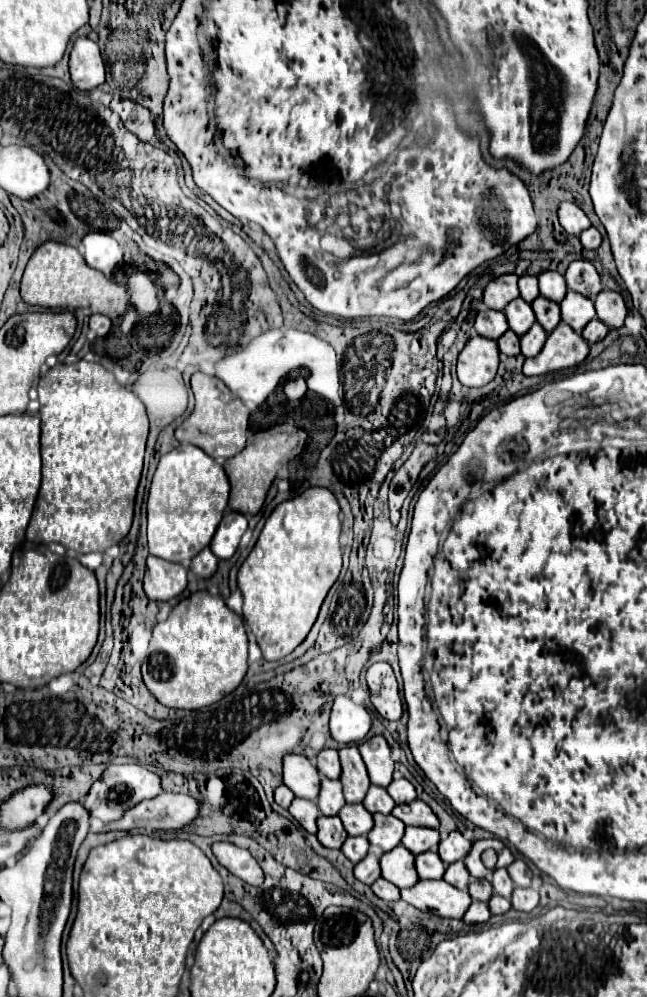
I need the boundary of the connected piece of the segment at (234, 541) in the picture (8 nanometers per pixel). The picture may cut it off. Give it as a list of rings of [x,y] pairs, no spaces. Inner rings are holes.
[[[229,510],[223,516],[223,520],[221,520],[221,524],[219,524],[219,528],[211,540],[213,554],[217,558],[231,558],[235,554],[245,530],[247,530],[245,516],[241,512]]]

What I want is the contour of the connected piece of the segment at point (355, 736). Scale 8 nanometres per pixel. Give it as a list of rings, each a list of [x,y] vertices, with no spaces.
[[[337,696],[331,710],[331,736],[339,744],[363,742],[367,732],[371,730],[371,716],[365,706],[355,704],[349,696]]]

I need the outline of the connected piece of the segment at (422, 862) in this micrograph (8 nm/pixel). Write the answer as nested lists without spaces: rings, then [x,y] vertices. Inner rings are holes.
[[[423,852],[417,856],[417,872],[419,878],[429,878],[429,880],[443,878],[445,864],[437,852]]]

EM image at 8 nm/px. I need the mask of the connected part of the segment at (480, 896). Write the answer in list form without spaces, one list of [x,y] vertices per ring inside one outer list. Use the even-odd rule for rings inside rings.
[[[473,880],[469,884],[469,894],[473,900],[479,900],[479,902],[487,902],[493,894],[493,888],[491,888],[491,882],[489,880]]]

